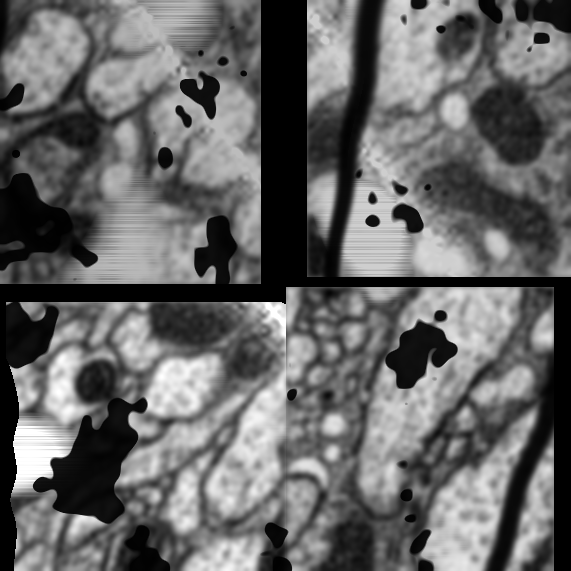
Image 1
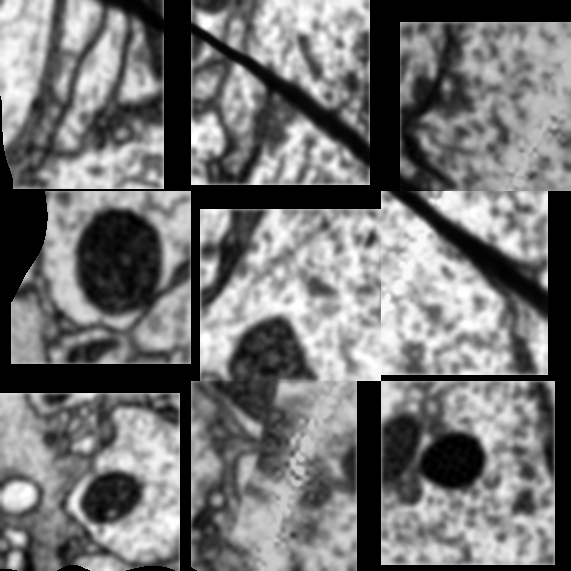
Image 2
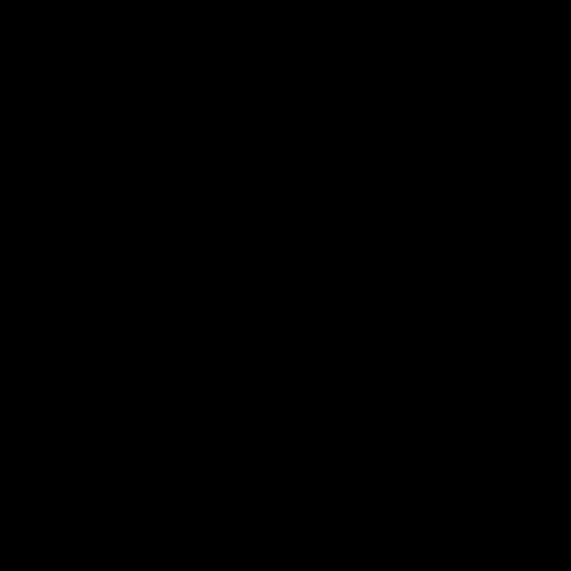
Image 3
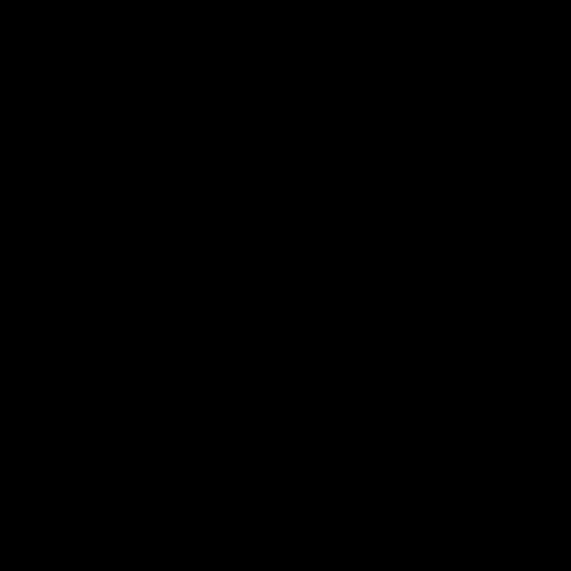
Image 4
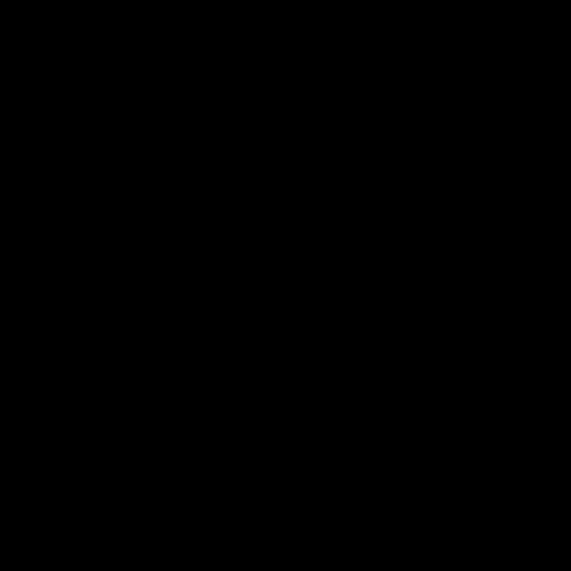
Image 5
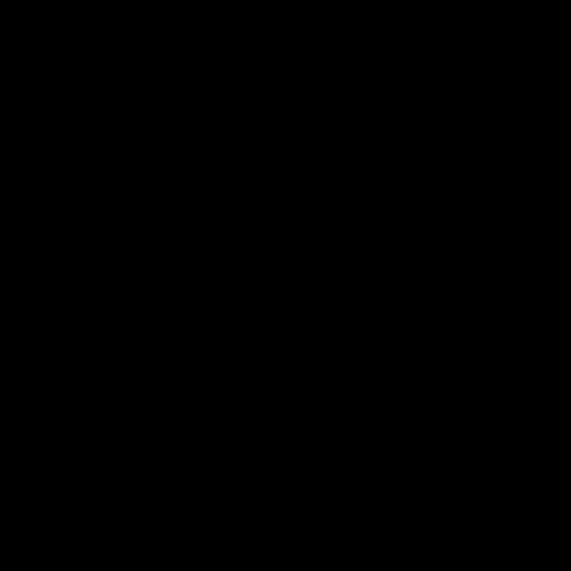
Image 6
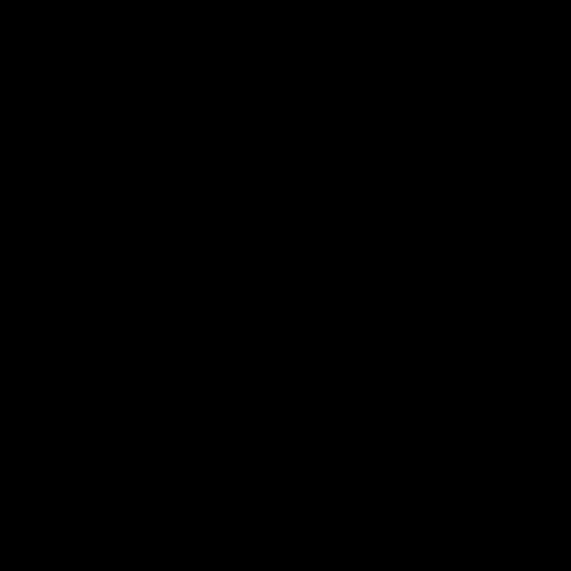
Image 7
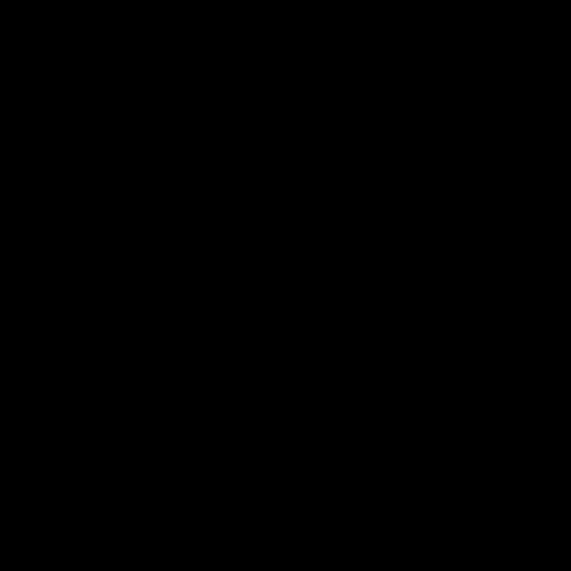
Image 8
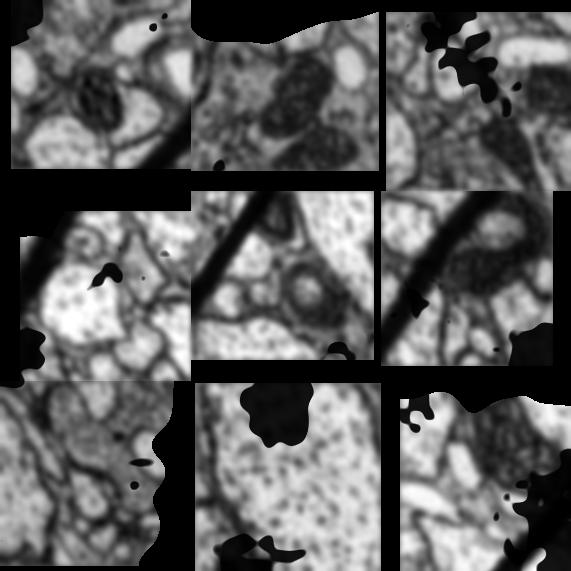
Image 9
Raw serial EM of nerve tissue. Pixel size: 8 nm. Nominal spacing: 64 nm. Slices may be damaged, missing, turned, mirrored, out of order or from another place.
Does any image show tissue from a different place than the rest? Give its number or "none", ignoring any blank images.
2

